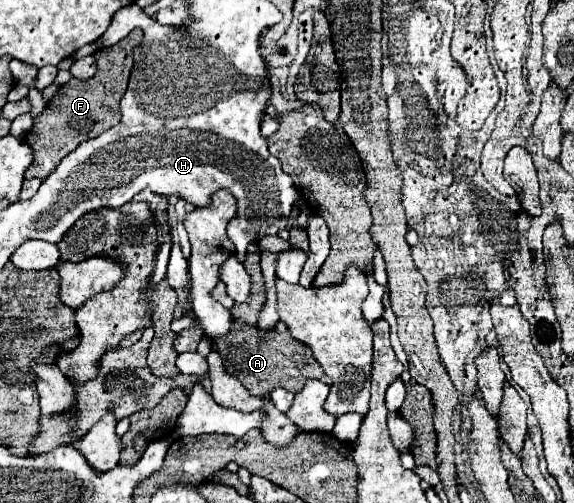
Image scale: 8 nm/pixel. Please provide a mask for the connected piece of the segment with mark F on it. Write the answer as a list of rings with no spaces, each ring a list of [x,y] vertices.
[[[133,29],[125,39],[121,39],[117,45],[111,45],[107,49],[95,51],[97,71],[89,79],[71,79],[69,83],[61,85],[57,95],[51,99],[51,103],[43,109],[41,115],[33,119],[31,131],[25,135],[27,145],[31,145],[35,153],[35,163],[25,171],[25,179],[33,177],[49,177],[59,161],[77,149],[87,139],[97,137],[99,133],[111,129],[115,123],[119,123],[119,101],[123,93],[127,91],[127,81],[133,69],[133,49],[141,43],[143,33],[139,29]]]

